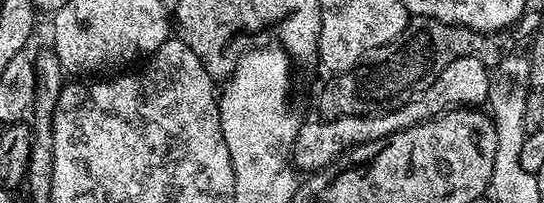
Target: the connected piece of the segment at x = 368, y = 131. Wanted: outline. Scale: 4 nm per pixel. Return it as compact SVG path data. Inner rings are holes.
M459 57L451 61L439 73L439 77L417 98L404 103L393 111L383 111L380 115L352 115L351 117L339 117L338 119L326 119L316 117L310 123L302 122L297 129L297 140L293 143L292 162L302 172L312 173L320 167L328 167L336 164L337 160L351 147L358 147L360 143L375 141L387 137L396 131L407 129L416 123L422 123L424 119L431 119L434 115L455 107L480 108L488 97L490 72L475 57Z

